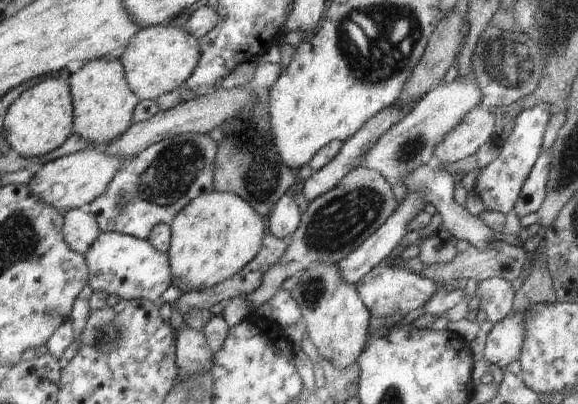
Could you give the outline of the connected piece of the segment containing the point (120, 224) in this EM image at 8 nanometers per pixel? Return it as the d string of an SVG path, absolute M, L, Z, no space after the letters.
M189 133L176 135L147 149L140 151L133 159L125 160L113 179L107 185L106 192L95 201L80 208L91 214L98 223L101 232L119 232L140 240L147 240L151 230L159 224L171 225L173 218L195 198L208 194L214 189L214 161L218 152L218 142L208 134Z

